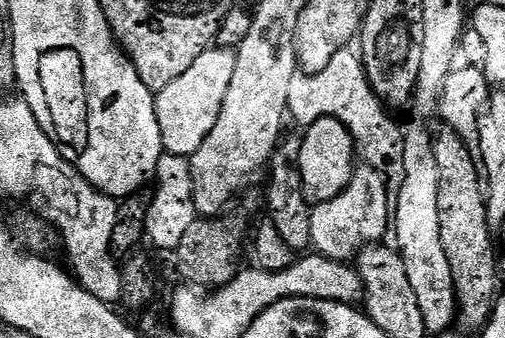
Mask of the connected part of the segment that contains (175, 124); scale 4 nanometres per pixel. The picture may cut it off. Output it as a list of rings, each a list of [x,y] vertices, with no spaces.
[[[205,50],[200,60],[196,60],[196,64],[184,72],[184,76],[176,76],[168,88],[157,91],[154,107],[165,153],[189,158],[198,151],[200,144],[204,144],[208,132],[216,128],[220,108],[224,108],[224,98],[228,96],[228,84],[232,84],[237,59],[237,53],[233,50]]]

